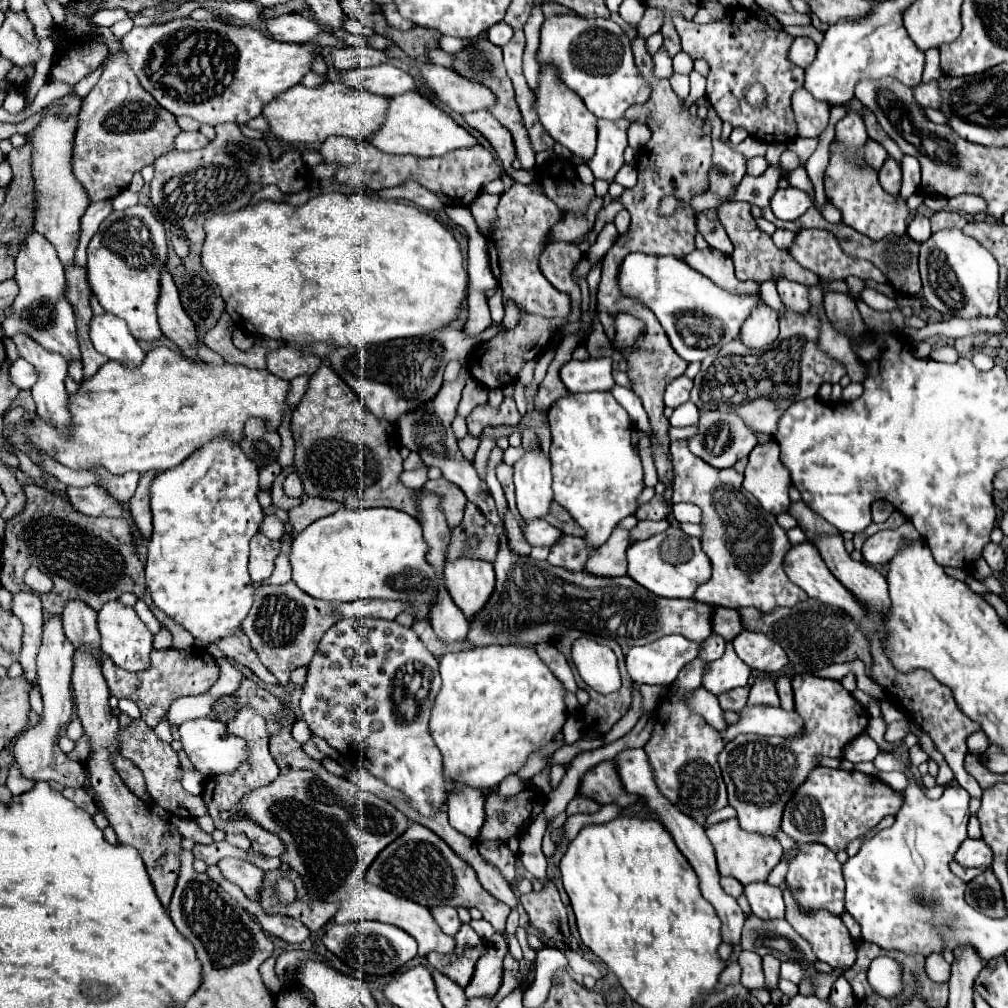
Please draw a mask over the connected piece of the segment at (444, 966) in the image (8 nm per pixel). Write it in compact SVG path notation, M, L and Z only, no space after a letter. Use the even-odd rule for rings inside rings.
M463 925L461 931L455 935L457 947L453 955L441 955L441 953L429 953L427 961L429 965L439 971L441 975L449 977L463 989L469 985L475 965L479 957L487 953L487 941L481 939L469 925Z

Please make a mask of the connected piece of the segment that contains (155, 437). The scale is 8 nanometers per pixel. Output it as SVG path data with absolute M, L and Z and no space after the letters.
M155 347L145 353L145 359L137 369L127 369L117 361L107 361L105 367L97 371L97 375L79 383L77 395L69 397L69 435L63 437L39 415L33 415L27 419L27 439L37 451L43 451L53 461L75 471L93 471L95 467L103 467L113 475L125 475L127 471L147 473L151 469L165 471L183 463L193 451L197 451L219 433L229 433L231 439L239 443L243 437L243 425L249 417L261 417L269 429L277 429L281 425L283 411L287 409L287 391L289 381L277 379L269 371L247 369L231 363L225 363L223 367L213 363L195 365L189 363L179 351Z

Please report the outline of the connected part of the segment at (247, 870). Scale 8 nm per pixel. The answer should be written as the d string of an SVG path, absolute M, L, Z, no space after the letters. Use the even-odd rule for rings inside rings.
M227 857L223 861L217 863L217 867L221 869L221 873L235 885L239 885L243 889L243 893L251 899L251 901L259 901L261 897L261 881L265 877L265 871L255 867L251 861L247 859L235 859L235 857Z

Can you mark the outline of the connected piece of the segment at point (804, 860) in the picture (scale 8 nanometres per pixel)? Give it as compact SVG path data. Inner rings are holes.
M821 843L799 845L799 853L795 859L791 859L785 881L787 881L787 887L793 895L793 899L799 905L799 909L803 909L807 913L825 909L825 911L831 911L833 915L841 915L845 911L845 907L843 907L845 881L841 875L841 863L837 861L835 853L829 851L829 847L825 847Z

